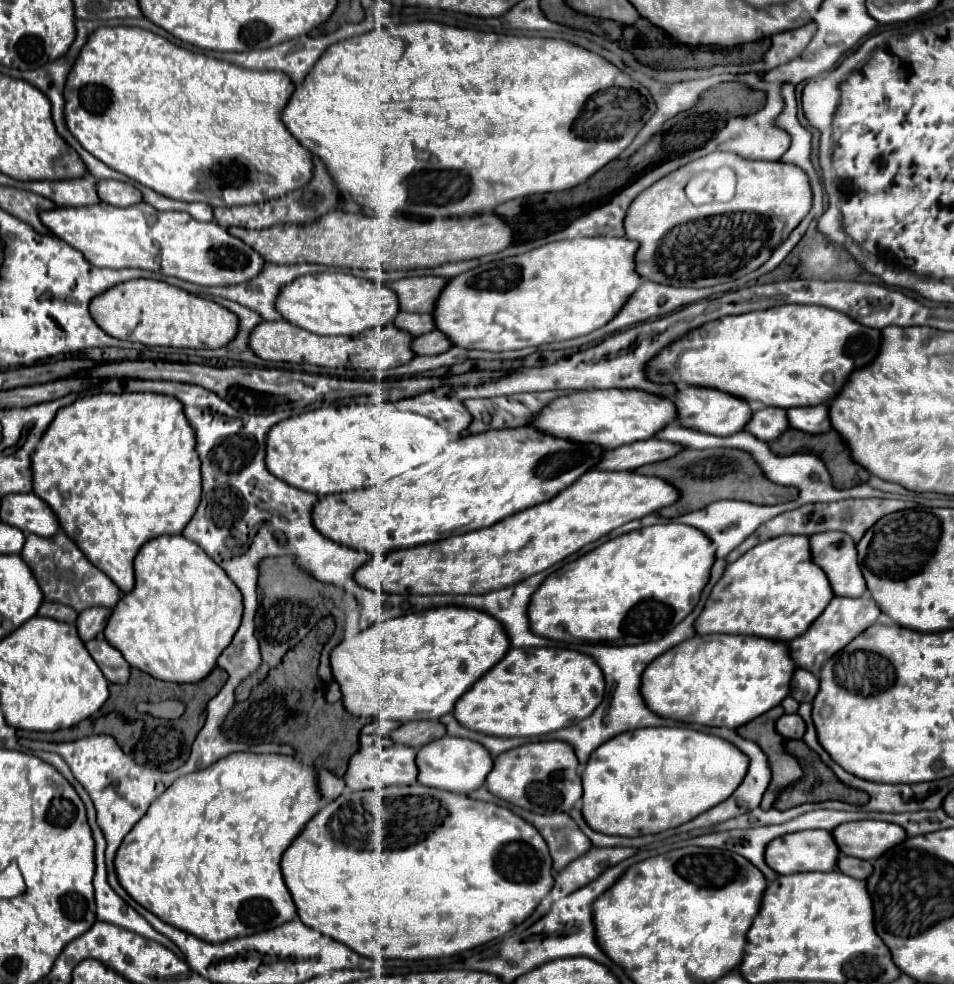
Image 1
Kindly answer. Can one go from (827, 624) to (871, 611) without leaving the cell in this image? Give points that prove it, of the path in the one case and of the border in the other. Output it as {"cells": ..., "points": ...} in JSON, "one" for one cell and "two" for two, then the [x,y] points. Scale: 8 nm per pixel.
{"cells":"one","points":[[844,633]]}

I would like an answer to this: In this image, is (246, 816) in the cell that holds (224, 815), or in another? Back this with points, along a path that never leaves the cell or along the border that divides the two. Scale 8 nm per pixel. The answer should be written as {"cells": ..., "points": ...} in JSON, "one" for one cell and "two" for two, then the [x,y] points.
{"cells":"one","points":[[235,814]]}

